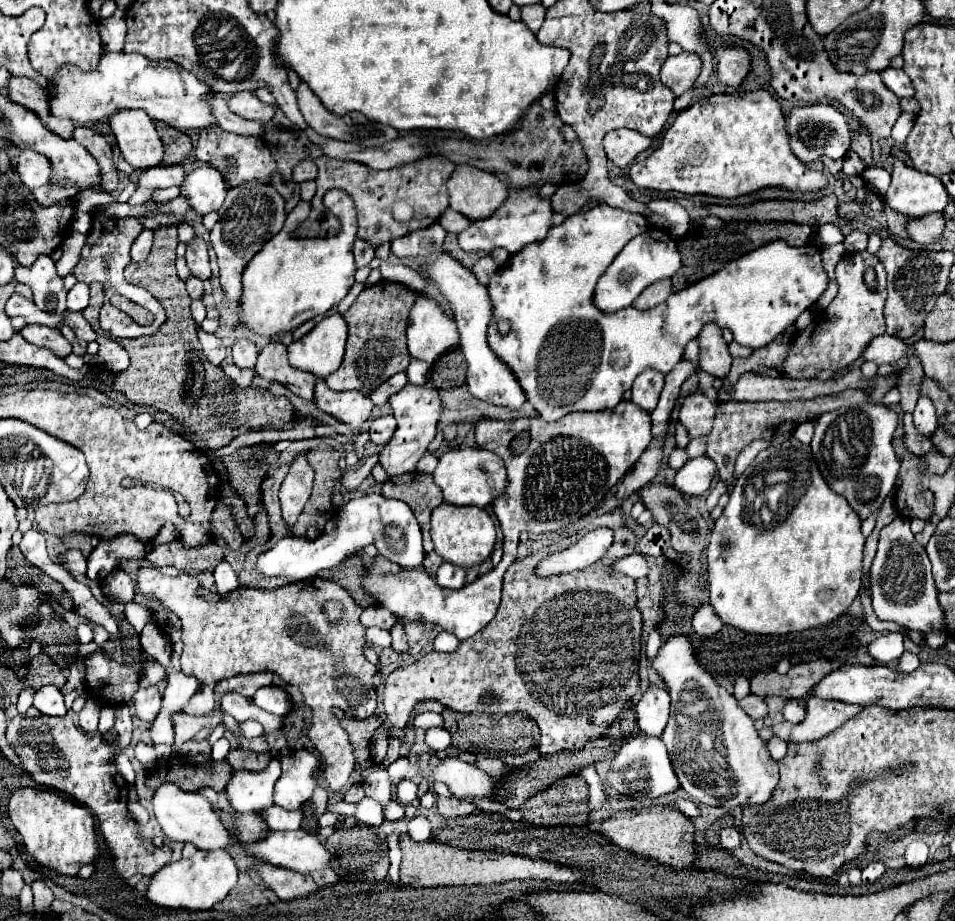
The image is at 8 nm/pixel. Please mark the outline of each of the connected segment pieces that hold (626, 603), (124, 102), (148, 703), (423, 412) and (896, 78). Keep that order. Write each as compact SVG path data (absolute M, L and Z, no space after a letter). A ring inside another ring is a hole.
M615 509L611 513L605 513L601 517L597 517L593 523L589 523L585 529L581 529L577 535L585 535L587 531L595 529L595 527L609 527L613 531L613 545L609 547L609 551L603 555L603 561L595 561L591 567L581 569L581 571L573 571L567 575L553 575L553 577L537 577L533 567L529 565L529 557L525 559L517 559L505 573L505 585L503 585L503 601L501 607L495 615L495 619L481 629L475 637L463 641L459 645L457 651L453 653L429 653L425 655L421 661L405 667L405 669L397 669L393 671L387 681L385 681L385 689L383 689L383 705L385 705L385 715L389 723L395 723L397 729L401 729L407 723L407 715L415 709L415 703L419 701L439 701L441 705L459 711L459 713L477 713L477 711L487 711L487 713L525 713L529 715L541 731L541 741L539 741L539 751L541 755L555 755L559 751L577 751L583 749L589 741L603 737L603 733L607 731L607 727L617 719L619 711L627 705L627 701L637 693L639 689L639 655L641 655L641 627L643 627L643 617L641 611L637 609L637 593L635 593L635 581L623 573L607 573L607 567L611 563L615 563L621 557L627 557L635 551L635 533L625 525L625 517L621 513L621 509ZM491 695L493 703L491 705L483 705L483 697Z
M105 51L97 69L91 73L75 65L61 65L59 73L47 85L47 97L51 113L71 119L75 125L107 123L113 113L123 109L143 109L153 121L163 121L183 133L217 125L209 105L213 91L205 83L173 61L149 61L139 53Z
M157 685L137 691L131 701L135 705L135 717L137 719L141 719L145 723L151 723L159 715L161 697L159 697L159 691L157 691Z
M407 383L399 393L395 393L391 399L391 409L393 409L393 417L397 419L397 431L393 433L393 437L389 439L387 445L383 445L383 449L379 451L379 465L387 471L387 475L403 475L403 473L411 473L415 471L415 463L423 457L423 453L427 451L427 445L433 441L435 437L435 427L439 425L441 413L443 413L443 403L441 397L437 393L437 389L429 387L429 385L411 385Z
M885 69L881 73L883 77L883 83L897 95L897 97L913 97L915 95L915 89L911 85L911 79L907 77L907 73L903 69Z

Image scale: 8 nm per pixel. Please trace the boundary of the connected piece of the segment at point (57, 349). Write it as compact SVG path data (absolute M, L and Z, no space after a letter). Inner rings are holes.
M25 325L21 331L25 341L35 343L39 347L47 347L51 349L55 355L59 357L67 357L71 353L71 345L69 341L61 335L61 331L57 327L45 327L45 325Z

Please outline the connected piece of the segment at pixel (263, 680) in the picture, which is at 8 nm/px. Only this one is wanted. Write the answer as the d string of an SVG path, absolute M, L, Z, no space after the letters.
M273 673L235 675L235 677L229 677L229 679L223 679L223 681L215 687L215 697L219 699L219 697L225 695L225 693L239 693L239 695L251 699L259 687L271 685L271 679L273 679Z

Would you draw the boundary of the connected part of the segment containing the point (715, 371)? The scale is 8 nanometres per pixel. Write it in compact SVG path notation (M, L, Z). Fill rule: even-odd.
M713 323L705 325L703 331L697 337L701 353L699 353L699 367L713 375L715 379L725 379L733 357L727 351L727 343L721 337L721 329L717 329Z

